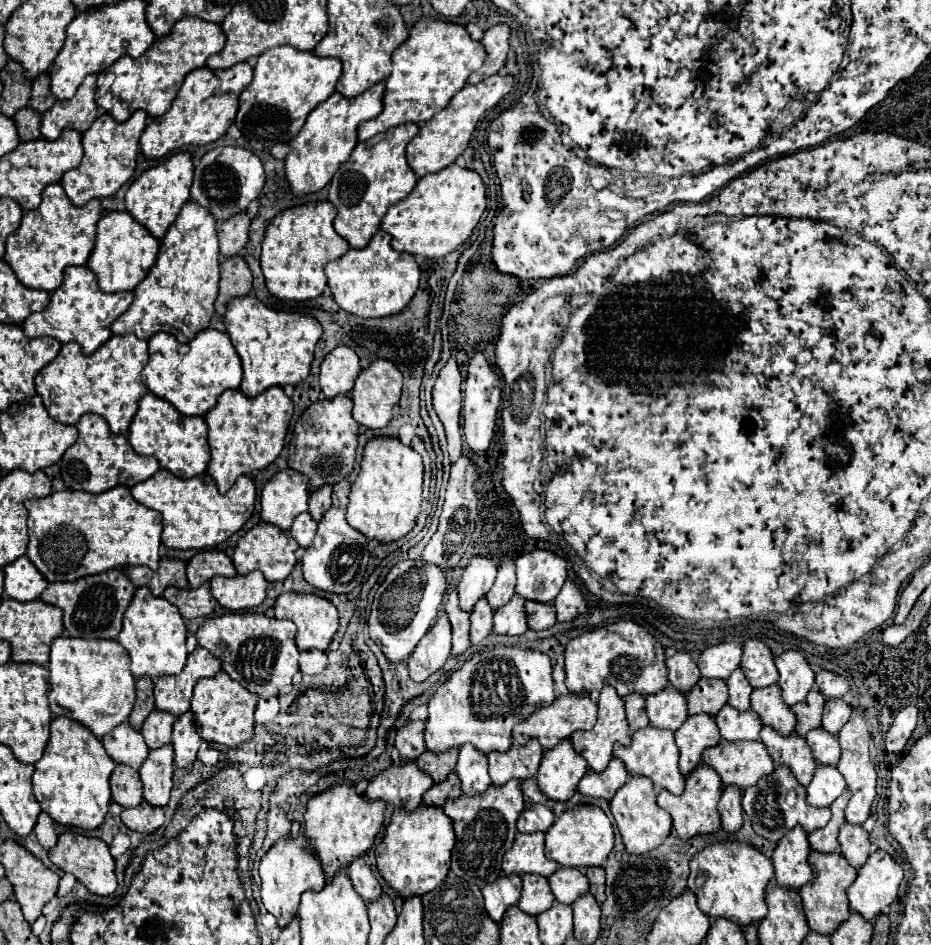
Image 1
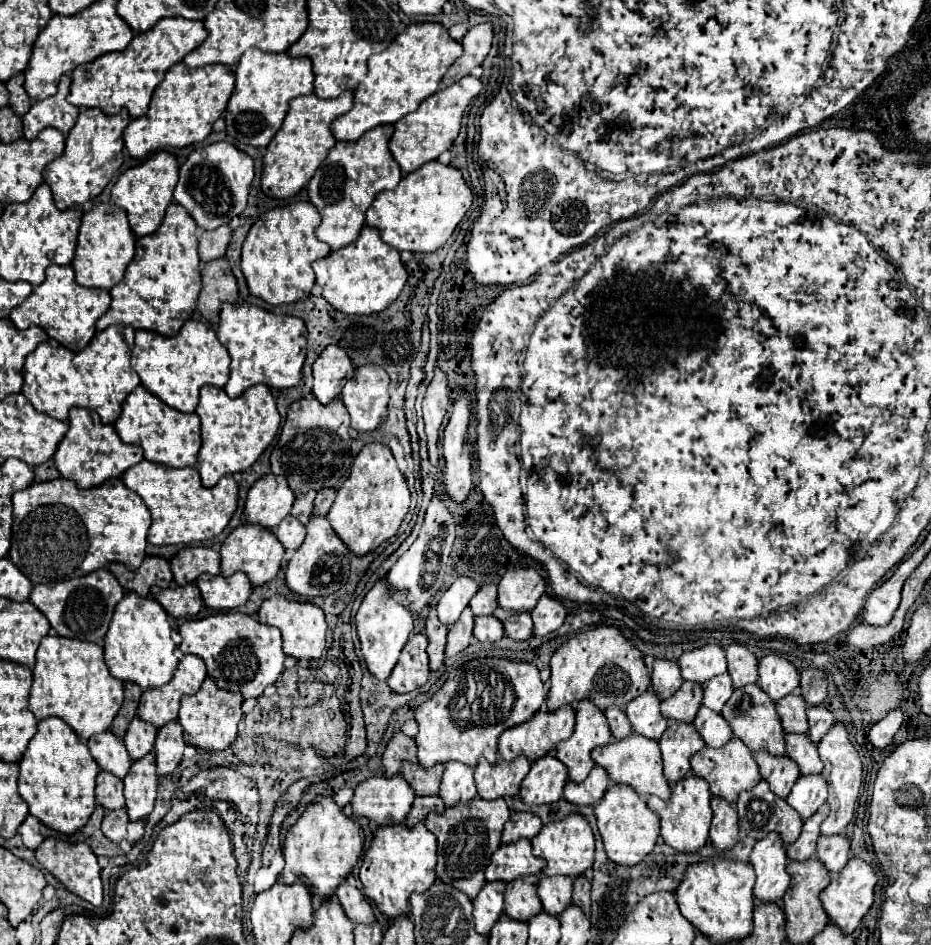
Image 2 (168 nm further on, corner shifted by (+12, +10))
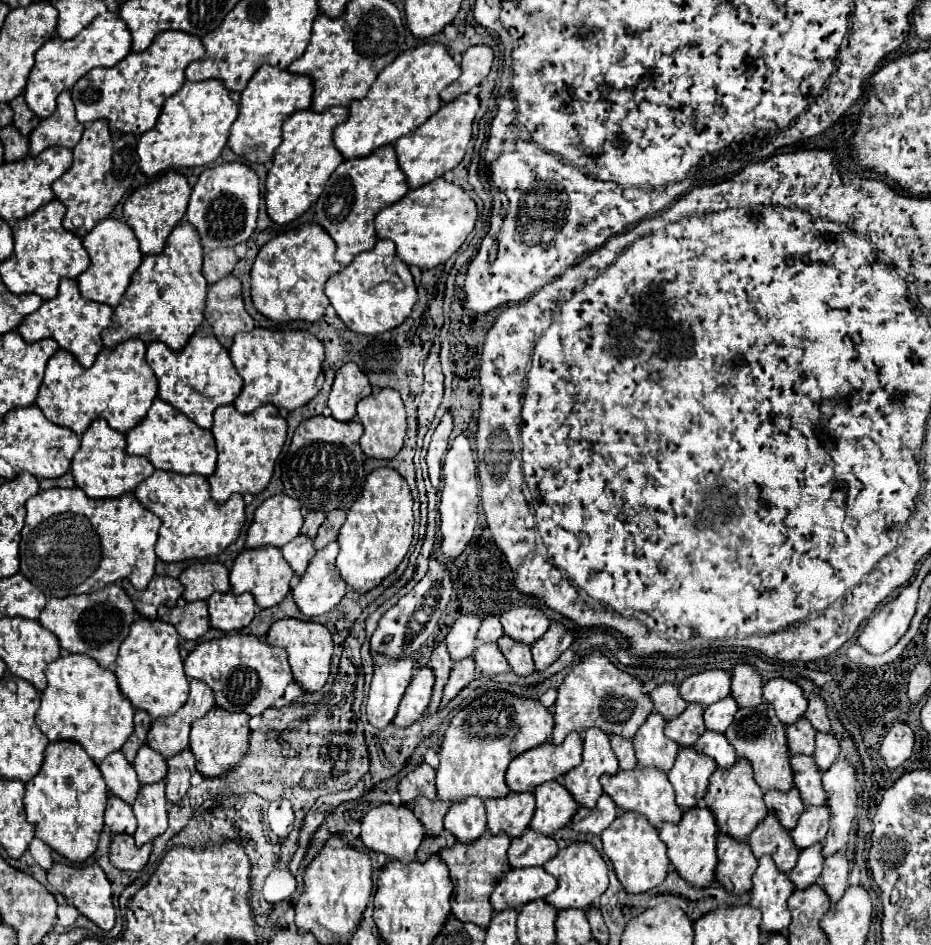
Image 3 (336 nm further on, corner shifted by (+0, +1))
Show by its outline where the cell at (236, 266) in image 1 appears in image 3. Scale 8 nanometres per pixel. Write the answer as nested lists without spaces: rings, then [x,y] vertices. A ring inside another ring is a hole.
[[[234,274],[208,286],[204,318],[210,322],[214,336],[224,348],[230,348],[234,334],[254,330],[254,320],[244,308],[242,282]]]

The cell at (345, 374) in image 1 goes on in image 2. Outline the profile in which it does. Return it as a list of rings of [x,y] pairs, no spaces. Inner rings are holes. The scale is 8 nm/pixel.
[[[328,345],[324,353],[314,361],[314,387],[312,395],[322,403],[328,405],[332,399],[340,397],[344,381],[354,375],[354,367],[350,357],[344,349],[336,345]]]

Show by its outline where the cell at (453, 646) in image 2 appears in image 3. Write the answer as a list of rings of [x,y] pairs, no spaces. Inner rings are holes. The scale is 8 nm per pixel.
[[[466,656],[466,658],[460,660],[460,662],[454,662],[450,680],[448,680],[446,688],[444,688],[442,706],[448,704],[466,684],[470,684],[470,680],[472,680],[474,676],[476,676],[476,666],[474,666],[474,658],[472,658],[472,656]]]

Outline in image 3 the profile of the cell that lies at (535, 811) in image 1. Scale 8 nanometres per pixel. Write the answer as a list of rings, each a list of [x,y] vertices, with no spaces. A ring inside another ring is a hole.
[[[524,830],[520,838],[514,838],[508,850],[508,860],[512,868],[522,868],[522,866],[542,866],[550,858],[554,858],[558,852],[558,844],[552,836],[534,832],[534,830]]]

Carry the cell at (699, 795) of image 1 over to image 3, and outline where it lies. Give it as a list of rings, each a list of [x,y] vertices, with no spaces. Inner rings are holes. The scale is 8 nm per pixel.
[[[694,806],[684,812],[678,824],[664,822],[660,828],[660,838],[668,846],[668,858],[682,878],[692,882],[694,886],[708,886],[714,880],[714,870],[718,864],[716,856],[716,818],[708,806]]]

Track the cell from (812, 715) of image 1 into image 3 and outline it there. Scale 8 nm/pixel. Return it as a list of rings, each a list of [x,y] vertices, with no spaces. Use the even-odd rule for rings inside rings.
[[[802,716],[800,722],[786,726],[786,736],[788,736],[790,754],[812,754],[814,752],[816,728],[812,728],[806,716]]]

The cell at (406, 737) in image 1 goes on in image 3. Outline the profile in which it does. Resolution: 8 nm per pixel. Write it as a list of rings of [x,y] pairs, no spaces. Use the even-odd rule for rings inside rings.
[[[426,762],[418,764],[412,772],[406,774],[406,778],[400,780],[398,784],[398,794],[404,804],[412,804],[416,796],[426,796],[426,798],[436,798],[436,786],[434,786],[434,768],[428,766]]]

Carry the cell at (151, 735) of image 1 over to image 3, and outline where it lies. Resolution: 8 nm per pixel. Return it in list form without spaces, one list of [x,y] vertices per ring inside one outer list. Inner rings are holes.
[[[148,744],[140,746],[132,766],[138,772],[140,784],[152,784],[164,780],[166,776],[166,758],[160,752],[152,750]]]

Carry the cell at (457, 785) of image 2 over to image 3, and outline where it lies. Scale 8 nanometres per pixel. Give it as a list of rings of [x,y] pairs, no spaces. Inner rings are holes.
[[[468,796],[454,802],[444,818],[444,828],[450,830],[460,842],[472,842],[486,830],[484,800],[478,796]]]

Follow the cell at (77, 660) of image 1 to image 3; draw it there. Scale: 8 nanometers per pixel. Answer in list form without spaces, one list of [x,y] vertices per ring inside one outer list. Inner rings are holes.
[[[64,654],[48,664],[46,678],[48,686],[42,692],[42,706],[36,714],[36,724],[48,740],[74,740],[96,764],[100,764],[110,752],[122,748],[134,730],[134,706],[122,694],[112,670],[102,668],[94,658],[84,654]]]

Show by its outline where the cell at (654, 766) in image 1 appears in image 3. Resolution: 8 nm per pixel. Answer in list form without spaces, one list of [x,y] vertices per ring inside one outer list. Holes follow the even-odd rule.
[[[636,766],[634,770],[618,770],[614,776],[604,774],[600,778],[600,784],[604,792],[612,796],[612,800],[620,810],[640,812],[652,822],[652,826],[660,822],[678,822],[682,818],[682,808],[674,802],[672,784],[668,782],[668,776],[664,774],[664,770],[658,770],[656,766],[648,766],[648,768]]]

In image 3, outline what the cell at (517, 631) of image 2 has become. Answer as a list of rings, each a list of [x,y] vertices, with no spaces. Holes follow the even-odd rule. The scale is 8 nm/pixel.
[[[500,636],[498,640],[500,650],[504,652],[510,668],[520,674],[520,676],[528,676],[534,672],[534,660],[532,660],[532,644],[524,646],[524,642],[516,642],[510,636]]]

